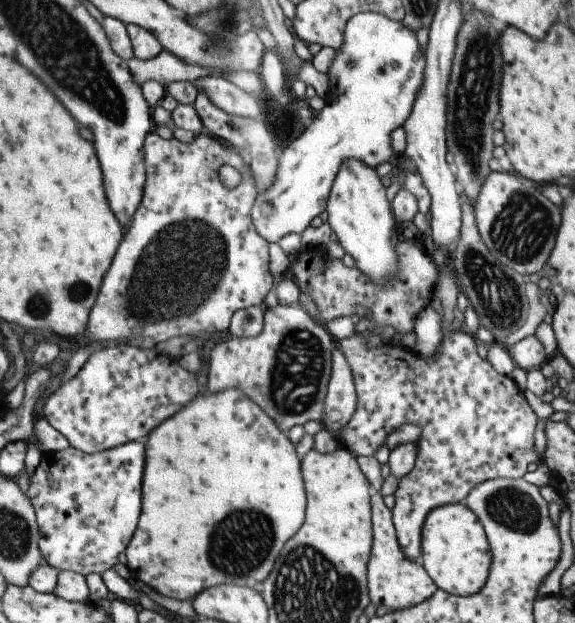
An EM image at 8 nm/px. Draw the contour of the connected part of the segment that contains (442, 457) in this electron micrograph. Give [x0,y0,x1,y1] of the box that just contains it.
[336,328,540,560]

